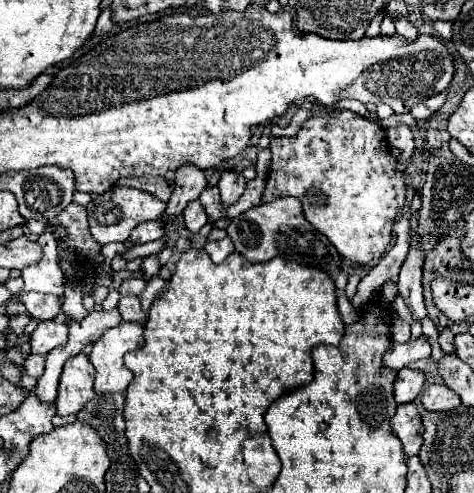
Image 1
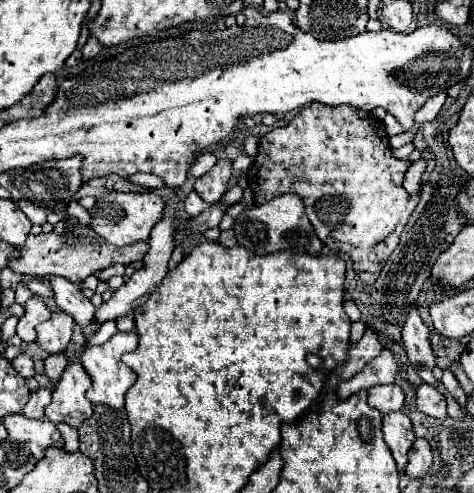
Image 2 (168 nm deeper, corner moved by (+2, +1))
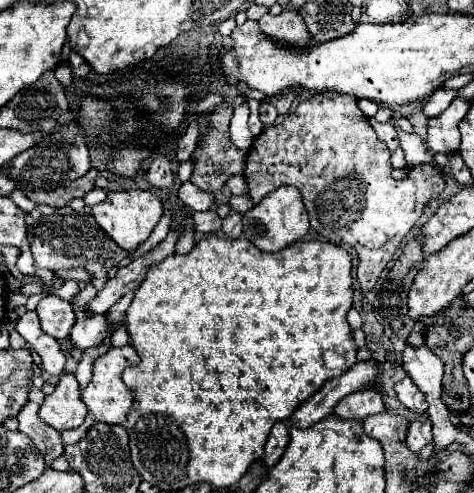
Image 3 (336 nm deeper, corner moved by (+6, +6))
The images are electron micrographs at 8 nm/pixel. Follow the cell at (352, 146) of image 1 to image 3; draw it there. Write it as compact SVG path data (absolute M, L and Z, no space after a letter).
M315 93L303 99L297 109L283 119L283 123L263 129L263 133L255 137L243 175L255 205L273 189L281 185L295 185L303 195L311 227L327 241L357 253L357 281L363 291L369 291L377 283L385 265L391 261L403 237L423 215L425 205L435 201L435 197L439 197L439 193L445 189L443 175L431 165L413 169L403 181L393 179L389 157L391 151L377 139L369 119L357 107L357 97L343 93Z

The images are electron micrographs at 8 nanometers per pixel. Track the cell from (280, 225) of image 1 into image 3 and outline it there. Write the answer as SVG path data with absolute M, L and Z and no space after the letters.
M291 185L277 187L259 205L255 205L251 211L247 211L243 217L243 235L263 251L279 251L291 243L303 239L303 235L307 231L309 231L309 217L307 217L307 209L303 205L303 197Z

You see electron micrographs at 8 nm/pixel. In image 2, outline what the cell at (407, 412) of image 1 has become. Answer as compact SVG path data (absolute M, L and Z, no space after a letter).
M393 412L383 416L383 438L389 450L393 452L393 458L397 462L397 468L403 470L407 464L407 452L409 446L415 440L413 424L405 412Z

